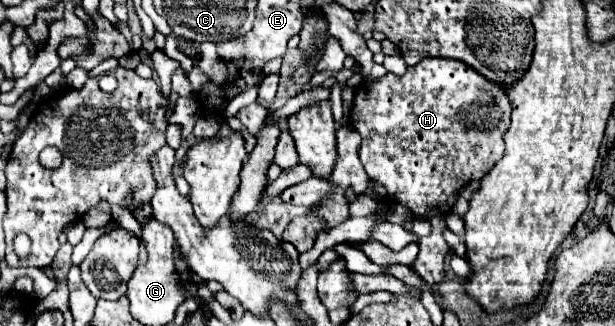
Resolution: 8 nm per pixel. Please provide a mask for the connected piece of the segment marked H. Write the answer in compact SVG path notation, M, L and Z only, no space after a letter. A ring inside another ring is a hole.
M428 58L406 70L404 76L386 74L378 80L362 80L354 88L350 112L352 128L362 136L360 162L370 180L386 188L388 204L410 208L414 218L448 216L464 184L482 180L504 154L504 132L510 128L510 100L504 88L476 76L458 60Z

